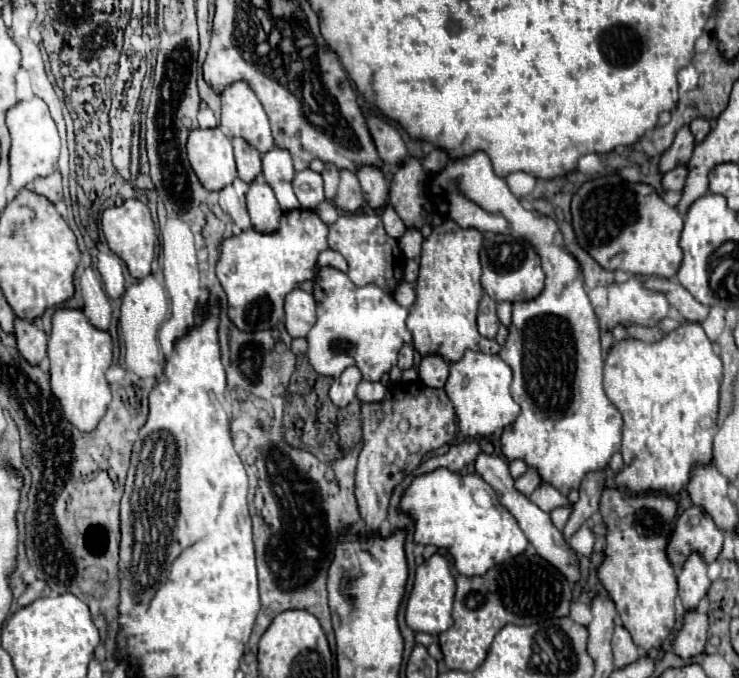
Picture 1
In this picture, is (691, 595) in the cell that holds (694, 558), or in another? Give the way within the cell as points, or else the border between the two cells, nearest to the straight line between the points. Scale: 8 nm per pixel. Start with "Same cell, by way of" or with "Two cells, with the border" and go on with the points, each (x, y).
Same cell, by way of (701, 587)

